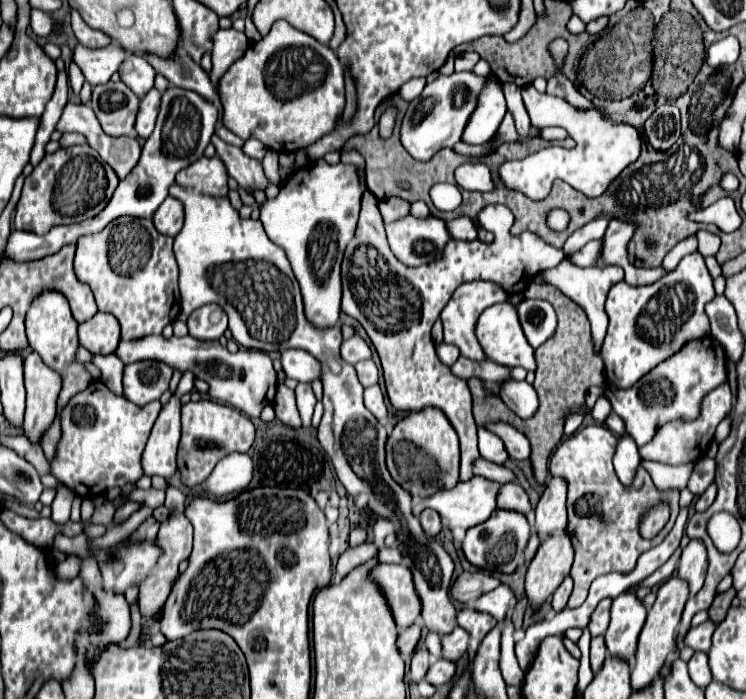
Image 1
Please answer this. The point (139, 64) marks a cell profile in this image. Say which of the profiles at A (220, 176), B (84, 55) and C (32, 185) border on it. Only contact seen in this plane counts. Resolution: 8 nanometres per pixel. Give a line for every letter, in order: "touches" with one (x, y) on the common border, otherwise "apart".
A: apart
B: touches (121, 63)
C: apart

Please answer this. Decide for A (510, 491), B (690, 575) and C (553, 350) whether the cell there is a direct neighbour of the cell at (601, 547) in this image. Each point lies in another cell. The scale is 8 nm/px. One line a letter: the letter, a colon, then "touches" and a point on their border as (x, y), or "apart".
A: apart
B: apart
C: touches (550, 455)

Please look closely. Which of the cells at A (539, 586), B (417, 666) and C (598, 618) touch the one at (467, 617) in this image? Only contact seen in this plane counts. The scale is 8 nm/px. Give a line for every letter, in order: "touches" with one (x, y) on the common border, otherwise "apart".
A: apart
B: apart
C: apart

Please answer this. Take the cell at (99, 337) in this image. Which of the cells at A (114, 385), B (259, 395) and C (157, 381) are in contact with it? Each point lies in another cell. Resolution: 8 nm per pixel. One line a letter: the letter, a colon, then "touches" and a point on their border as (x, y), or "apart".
A: touches (103, 353)
B: touches (117, 346)
C: apart

